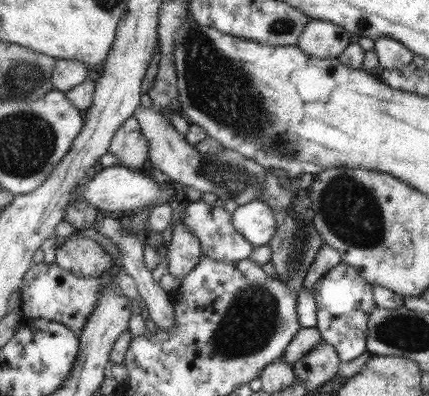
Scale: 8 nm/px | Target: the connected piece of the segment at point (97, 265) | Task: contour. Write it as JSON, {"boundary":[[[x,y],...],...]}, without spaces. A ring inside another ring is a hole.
{"boundary":[[[76,231],[55,251],[55,264],[76,278],[98,278],[112,267],[108,252]]]}

